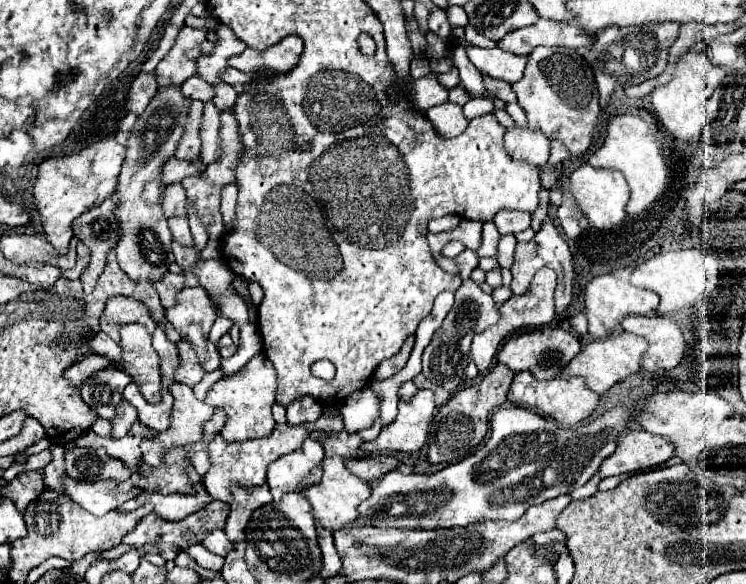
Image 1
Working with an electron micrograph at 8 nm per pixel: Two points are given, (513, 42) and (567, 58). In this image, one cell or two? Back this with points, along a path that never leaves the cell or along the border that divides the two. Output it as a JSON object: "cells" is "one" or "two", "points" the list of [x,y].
{"cells":"two","points":[[528,56],[536,47],[539,46],[564,46],[578,50]]}

